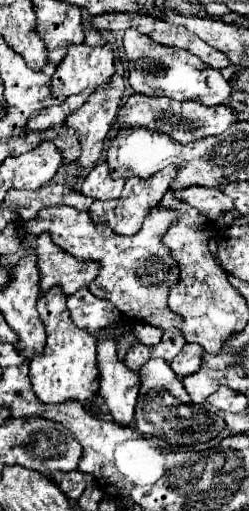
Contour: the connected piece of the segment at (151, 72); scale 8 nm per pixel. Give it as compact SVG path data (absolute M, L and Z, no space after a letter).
M135 28L125 30L123 48L127 56L127 66L129 66L129 84L139 94L169 96L173 100L195 100L205 106L223 104L227 102L231 94L229 80L225 80L219 70L209 68L187 50L157 44L149 40L149 36L143 36L141 32L137 32Z

